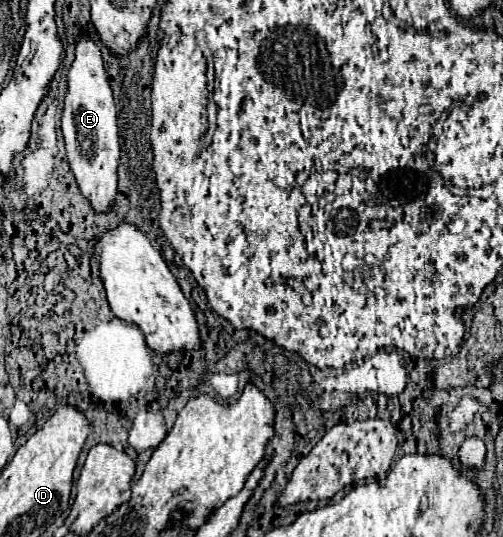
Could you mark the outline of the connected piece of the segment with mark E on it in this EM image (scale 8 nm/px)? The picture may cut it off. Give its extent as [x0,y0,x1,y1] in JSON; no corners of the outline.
[62,38,120,212]

